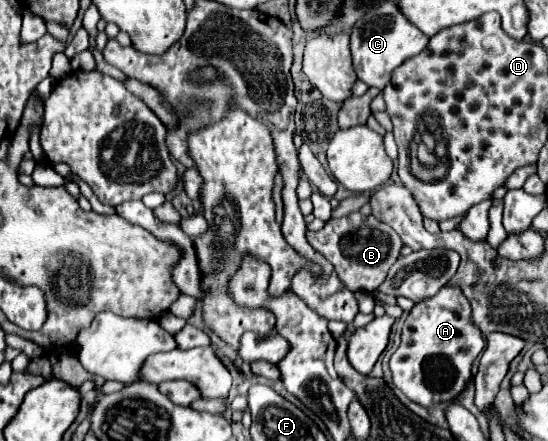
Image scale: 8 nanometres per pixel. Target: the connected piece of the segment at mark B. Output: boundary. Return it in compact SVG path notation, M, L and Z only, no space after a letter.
M352 212L338 220L330 218L322 230L308 232L306 238L314 250L334 264L338 278L352 292L374 292L386 280L386 274L398 260L402 248L400 236L388 224L376 220L374 216L362 216L360 212Z

